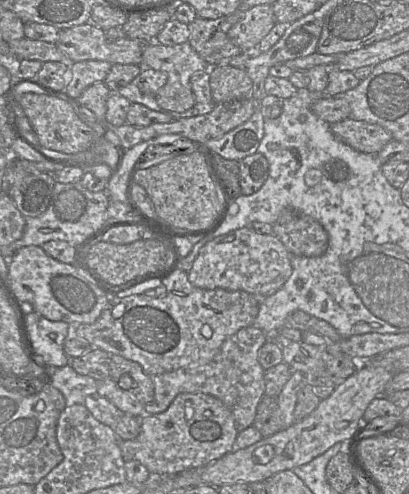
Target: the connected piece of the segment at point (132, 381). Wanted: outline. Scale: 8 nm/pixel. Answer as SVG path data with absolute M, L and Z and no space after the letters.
M111 355L110 378L141 404L147 405L154 400L155 387L153 378L147 375L137 362L120 355Z

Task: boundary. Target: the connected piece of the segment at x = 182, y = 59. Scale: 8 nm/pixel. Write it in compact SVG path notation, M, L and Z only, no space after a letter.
M156 41L144 43L141 66L167 74L165 85L156 93L156 101L160 107L173 112L184 112L194 105L190 78L197 72L210 69L205 60L200 57L189 42L173 46L165 46Z

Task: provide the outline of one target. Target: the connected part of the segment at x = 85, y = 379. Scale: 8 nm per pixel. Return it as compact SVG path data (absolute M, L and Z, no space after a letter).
M69 363L63 367L49 365L51 381L64 396L66 406L84 405L85 398L96 394L98 381L90 376L78 374Z

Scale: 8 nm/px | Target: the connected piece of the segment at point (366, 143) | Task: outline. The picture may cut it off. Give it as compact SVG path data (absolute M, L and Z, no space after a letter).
M351 118L331 124L331 130L339 140L363 153L377 154L393 140L382 126Z

